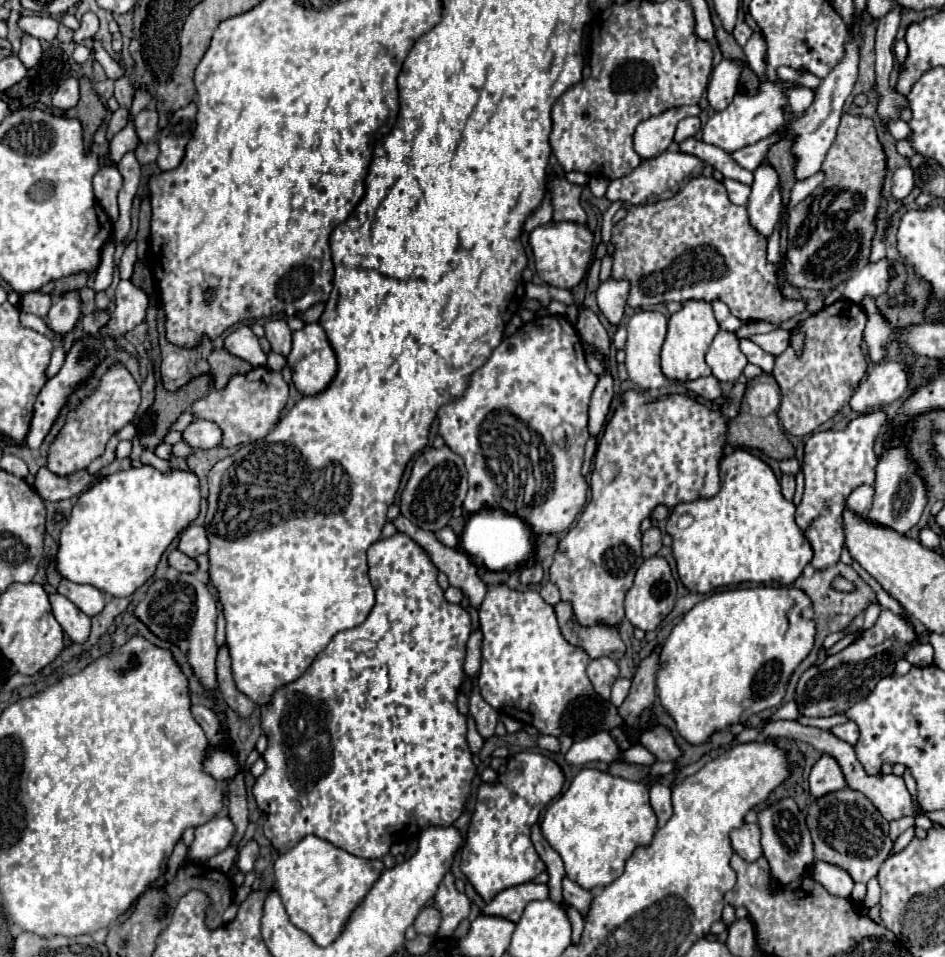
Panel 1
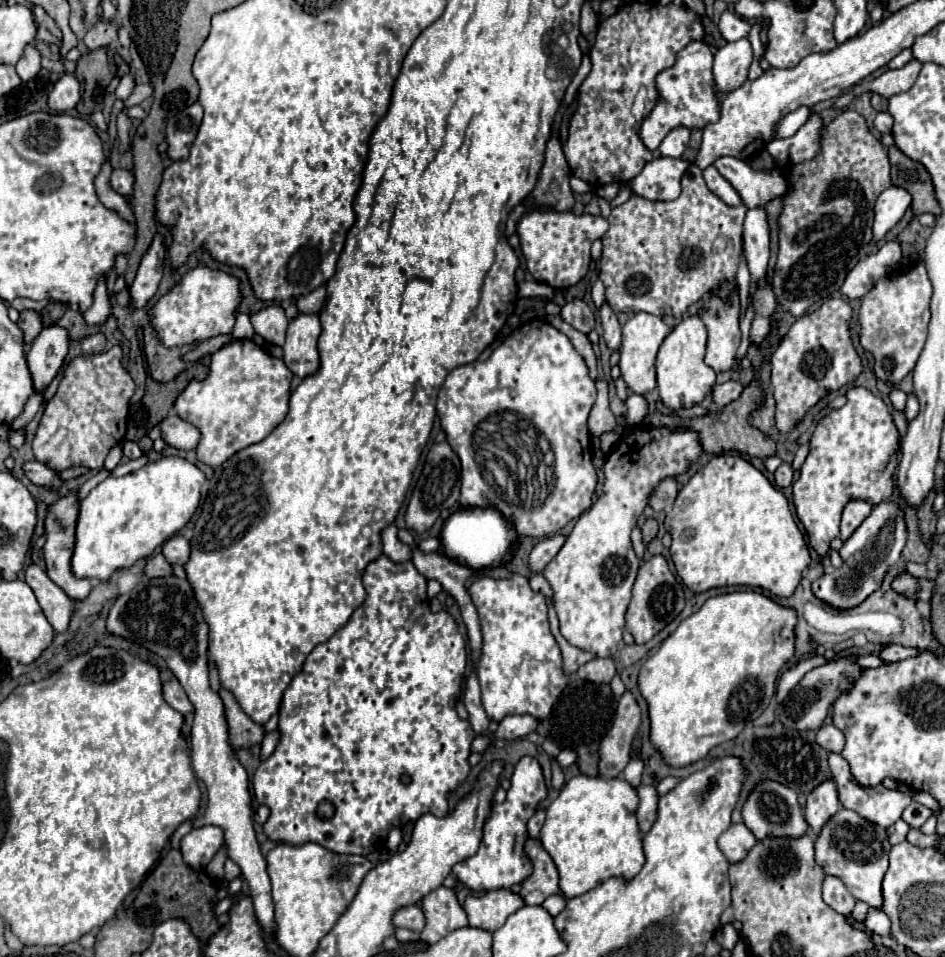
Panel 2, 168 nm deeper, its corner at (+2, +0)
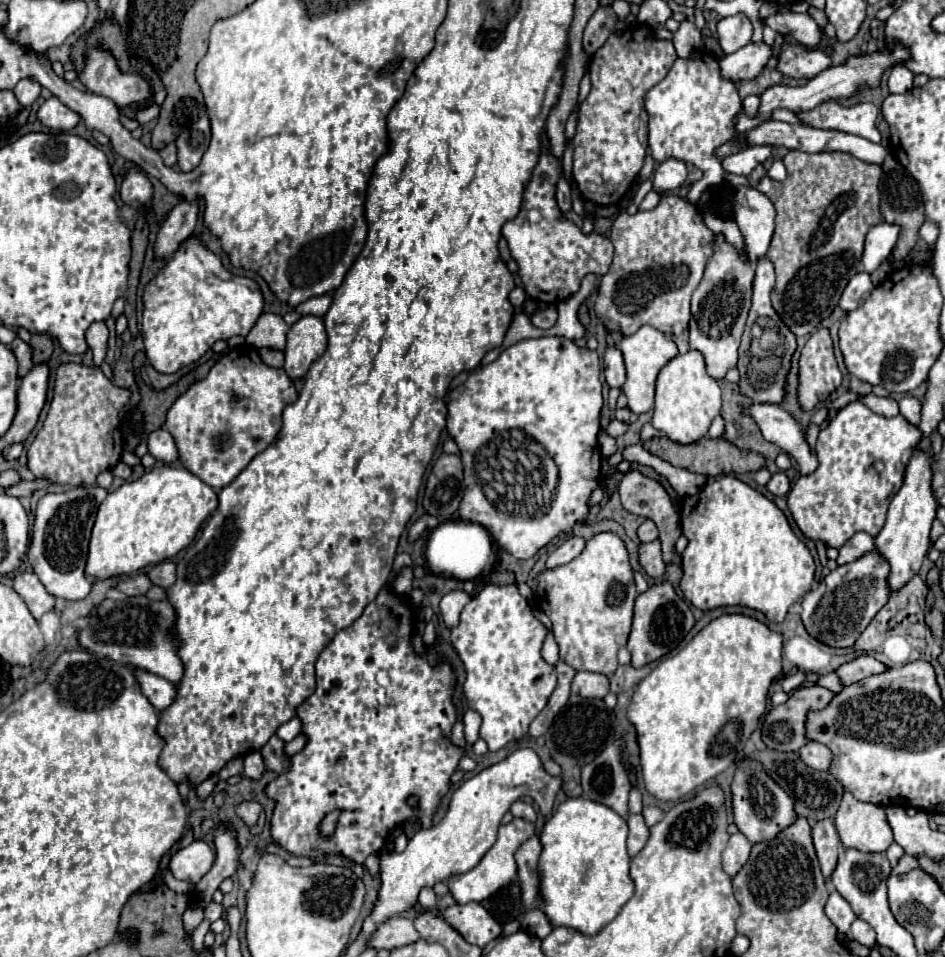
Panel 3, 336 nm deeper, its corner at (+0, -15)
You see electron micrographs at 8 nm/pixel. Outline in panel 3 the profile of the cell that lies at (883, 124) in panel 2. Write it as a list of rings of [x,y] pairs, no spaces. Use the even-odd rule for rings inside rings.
[[[832,100],[818,105],[808,113],[798,115],[806,125],[812,127],[860,135],[872,143],[880,143],[882,140],[876,126],[879,109],[872,103],[858,103],[852,107],[845,107],[839,101]]]

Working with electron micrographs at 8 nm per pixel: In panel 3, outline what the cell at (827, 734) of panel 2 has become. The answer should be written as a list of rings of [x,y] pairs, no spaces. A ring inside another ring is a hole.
[[[808,741],[802,749],[800,749],[800,759],[812,767],[812,769],[818,769],[818,771],[828,771],[830,769],[830,763],[832,763],[832,751],[824,745],[824,743],[814,743],[814,741]]]

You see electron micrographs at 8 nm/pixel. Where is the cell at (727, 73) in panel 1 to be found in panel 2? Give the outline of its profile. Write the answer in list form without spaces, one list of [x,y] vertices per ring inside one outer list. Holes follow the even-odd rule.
[[[740,38],[718,48],[718,52],[714,54],[714,80],[718,90],[736,90],[746,80],[752,60],[754,54],[748,38]]]

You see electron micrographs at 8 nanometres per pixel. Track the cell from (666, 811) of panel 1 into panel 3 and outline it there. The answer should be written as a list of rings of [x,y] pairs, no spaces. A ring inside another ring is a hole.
[[[642,813],[630,815],[630,817],[628,817],[628,827],[630,827],[630,835],[628,835],[628,853],[630,853],[630,857],[634,857],[634,855],[648,843],[650,829],[648,829],[648,825],[644,823]]]

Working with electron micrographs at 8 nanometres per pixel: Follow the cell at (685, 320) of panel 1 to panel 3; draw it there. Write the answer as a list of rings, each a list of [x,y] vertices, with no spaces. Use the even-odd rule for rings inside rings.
[[[690,349],[668,361],[656,379],[656,407],[652,425],[666,433],[676,443],[694,443],[708,433],[712,419],[720,413],[722,391],[718,383],[706,373],[706,363],[700,351]]]

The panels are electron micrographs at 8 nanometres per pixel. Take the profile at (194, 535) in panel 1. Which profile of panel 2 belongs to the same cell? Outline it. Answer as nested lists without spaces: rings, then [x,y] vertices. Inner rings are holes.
[[[172,536],[170,540],[164,542],[162,554],[170,564],[186,564],[188,548],[190,548],[188,540],[184,540],[182,536]]]

